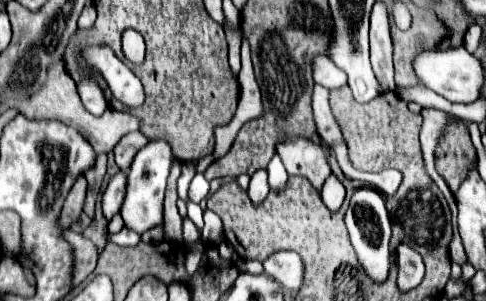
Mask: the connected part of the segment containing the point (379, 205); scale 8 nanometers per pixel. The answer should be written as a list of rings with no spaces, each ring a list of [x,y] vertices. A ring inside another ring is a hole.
[[[358,188],[350,200],[350,206],[346,210],[346,228],[350,234],[350,242],[356,250],[358,262],[362,266],[364,272],[370,272],[366,276],[370,276],[374,282],[382,284],[388,278],[390,272],[390,239],[391,239],[391,224],[384,206],[384,196],[374,190],[374,188]],[[378,266],[378,272],[376,268]]]

